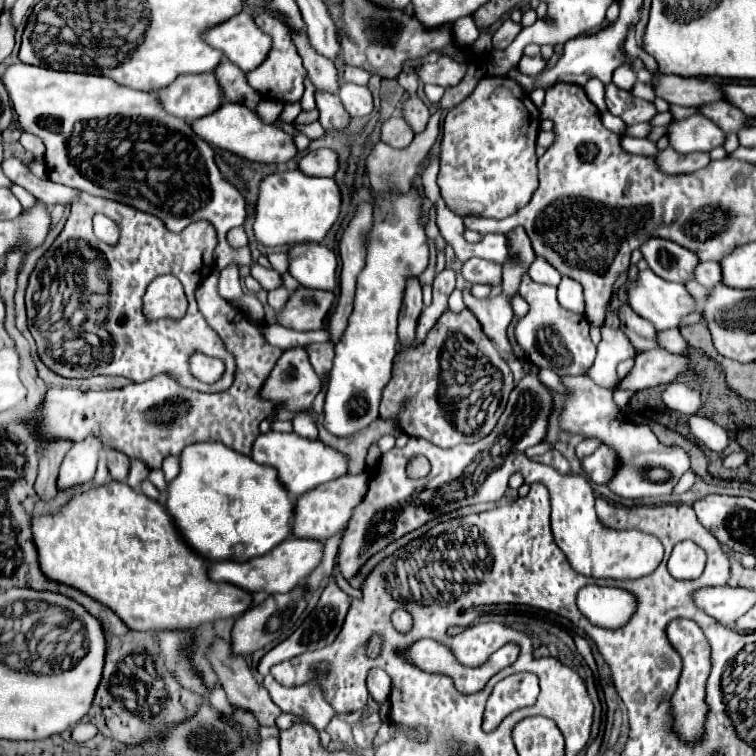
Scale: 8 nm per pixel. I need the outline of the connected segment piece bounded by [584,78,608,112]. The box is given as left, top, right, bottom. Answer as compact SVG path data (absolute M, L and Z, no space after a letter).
M588 78L588 82L584 84L584 90L586 90L590 102L596 104L600 112L606 112L608 110L606 104L604 104L604 84L598 78Z

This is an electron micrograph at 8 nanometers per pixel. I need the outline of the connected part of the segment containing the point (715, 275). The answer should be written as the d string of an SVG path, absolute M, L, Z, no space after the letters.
M700 262L696 268L696 280L706 288L714 288L714 284L722 284L720 264L718 262Z

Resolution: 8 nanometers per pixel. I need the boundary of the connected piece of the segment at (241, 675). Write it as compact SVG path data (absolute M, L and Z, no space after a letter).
M214 638L214 642L212 642L210 648L208 648L208 654L206 654L206 656L208 656L208 662L212 664L212 670L218 674L220 682L224 684L224 692L226 692L228 700L230 700L234 706L240 706L240 708L246 708L246 710L254 712L256 718L258 718L258 722L260 722L262 726L274 726L274 724L276 724L276 718L282 714L282 710L272 702L272 698L268 696L268 690L254 680L254 676L252 676L250 668L246 666L244 658L240 658L240 656L238 656L238 660L236 660L236 658L228 658L228 654L230 654L228 648L230 648L230 646L228 646L226 640Z

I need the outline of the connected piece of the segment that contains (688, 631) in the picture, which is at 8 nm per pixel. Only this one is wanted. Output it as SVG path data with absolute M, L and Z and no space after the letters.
M678 618L678 620L670 622L666 634L668 634L670 644L676 648L676 652L682 658L682 674L680 674L680 680L678 680L678 690L676 690L676 696L672 696L676 730L680 730L680 734L684 738L696 738L700 734L700 728L702 728L702 722L704 722L704 716L706 716L704 684L706 684L708 674L710 674L708 640L706 640L704 632L700 630L700 626L696 622L686 620L686 618Z

